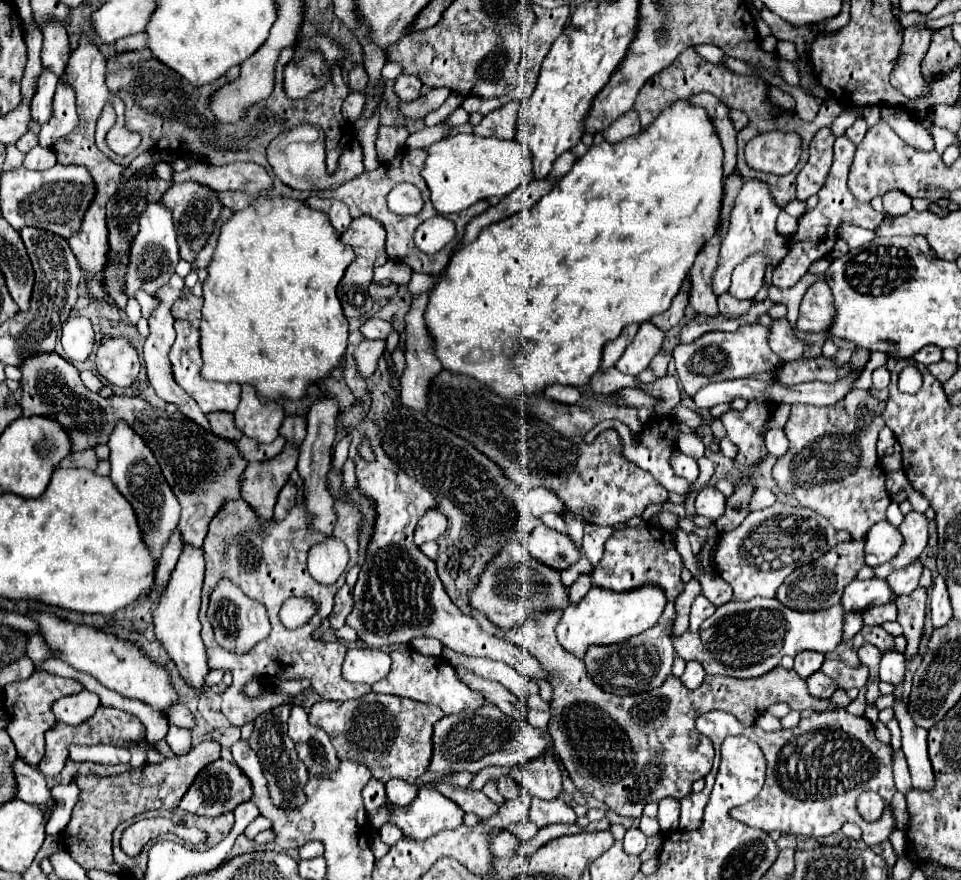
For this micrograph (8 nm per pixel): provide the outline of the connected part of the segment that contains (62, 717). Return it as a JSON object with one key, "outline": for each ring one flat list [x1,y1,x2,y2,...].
{"outline":[[83,690,79,694,71,694,71,696,57,700,53,704,53,714,59,722,77,726,77,724,83,724,85,720,89,720,97,708,99,708,99,696]]}

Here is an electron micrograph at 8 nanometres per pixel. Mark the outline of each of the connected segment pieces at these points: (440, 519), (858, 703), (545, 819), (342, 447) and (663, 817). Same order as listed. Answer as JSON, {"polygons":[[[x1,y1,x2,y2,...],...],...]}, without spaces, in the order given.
{"polygons":[[[431,510,419,520,417,530,415,530,415,544,421,546,429,540,437,540,447,532,447,518,439,510]],[[865,688,859,690,859,694,850,705,847,706,847,711,853,715,863,716,866,708]],[[533,798,529,820,535,822,539,828,543,828,549,824,559,824,559,822,575,824,577,816,575,816,573,808,563,798,553,798,553,800]],[[345,436,335,446,332,465,336,473,341,473,343,471,344,463,348,457,350,442,351,439,349,438,349,436]],[[675,798,661,800,657,820,659,820,659,828,663,834,677,830,679,828,679,802]]]}

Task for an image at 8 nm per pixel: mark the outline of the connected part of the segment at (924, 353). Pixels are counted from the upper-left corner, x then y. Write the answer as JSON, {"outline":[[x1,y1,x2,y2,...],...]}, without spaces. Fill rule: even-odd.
{"outline":[[933,346,923,348,921,352,917,352,917,356,913,356,913,360,919,362,919,364,925,364,925,366,939,362,941,360,941,348,933,348]]}

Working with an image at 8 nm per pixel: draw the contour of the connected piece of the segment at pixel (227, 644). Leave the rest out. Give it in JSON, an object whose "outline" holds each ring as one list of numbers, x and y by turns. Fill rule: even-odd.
{"outline":[[221,580,215,586,215,590,209,596,207,616,211,620,217,644,221,648,233,652,233,654,245,654,245,652,249,652,257,642,261,642,263,638,267,638,269,632,271,632,265,606,261,602,245,596,241,592,241,588,237,588,231,580]]}

